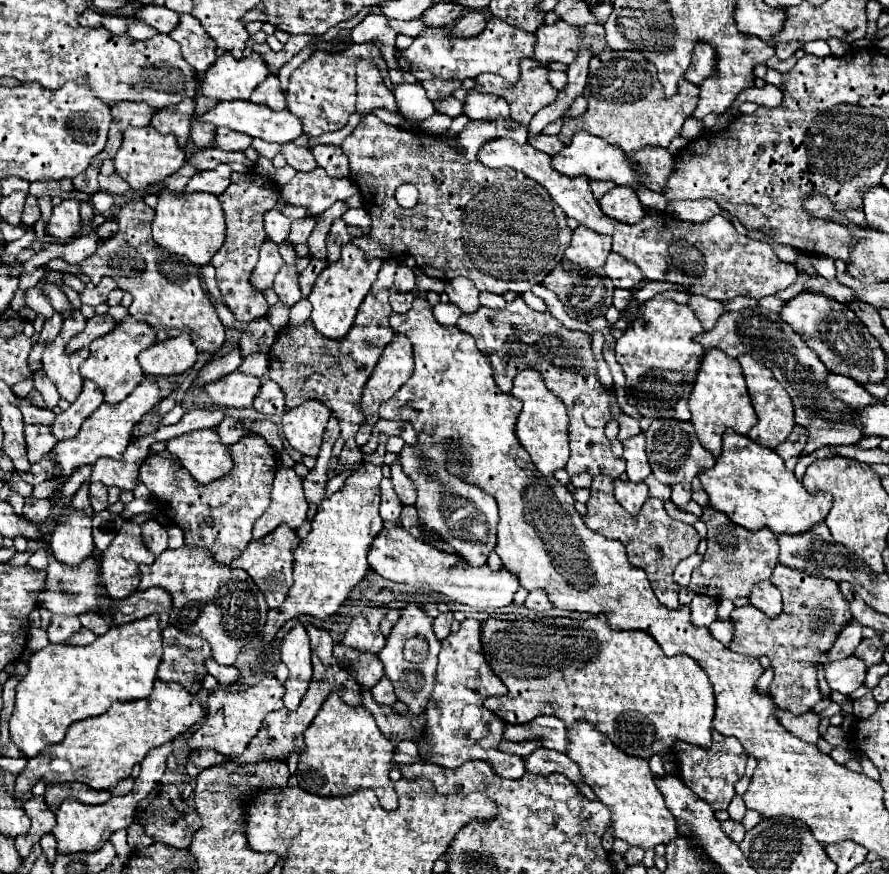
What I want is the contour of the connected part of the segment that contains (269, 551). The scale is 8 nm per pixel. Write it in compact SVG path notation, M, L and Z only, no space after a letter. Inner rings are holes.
M287 524L277 526L271 534L267 534L261 540L251 540L249 546L241 552L239 558L231 562L233 568L243 568L253 582L259 586L259 590L265 594L265 600L269 608L279 608L287 596L287 590L293 582L293 548L299 546L301 538L295 530L291 530Z

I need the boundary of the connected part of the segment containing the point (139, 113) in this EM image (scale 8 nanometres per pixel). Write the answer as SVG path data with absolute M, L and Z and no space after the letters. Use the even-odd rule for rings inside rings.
M121 102L111 106L111 116L121 130L125 130L127 126L149 126L151 114L155 112L157 108L147 106L145 102Z

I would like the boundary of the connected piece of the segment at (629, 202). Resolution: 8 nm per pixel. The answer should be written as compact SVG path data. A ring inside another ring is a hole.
M629 186L611 188L609 192L603 194L603 198L599 200L599 206L603 214L625 224L635 224L645 216L645 210L637 200L635 190L631 190Z

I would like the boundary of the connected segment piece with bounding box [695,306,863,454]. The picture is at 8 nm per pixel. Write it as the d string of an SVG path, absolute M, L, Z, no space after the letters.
M745 308L739 312L727 312L719 318L713 330L695 338L703 348L719 348L731 358L739 354L751 354L755 360L763 362L769 370L773 370L779 382L785 382L785 390L793 400L795 422L809 430L809 442L805 446L805 454L837 444L857 444L863 438L863 430L859 426L851 426L851 422L843 422L843 414L847 414L847 404L835 398L827 386L825 378L829 370L823 366L819 356L779 318L779 314L765 308Z

